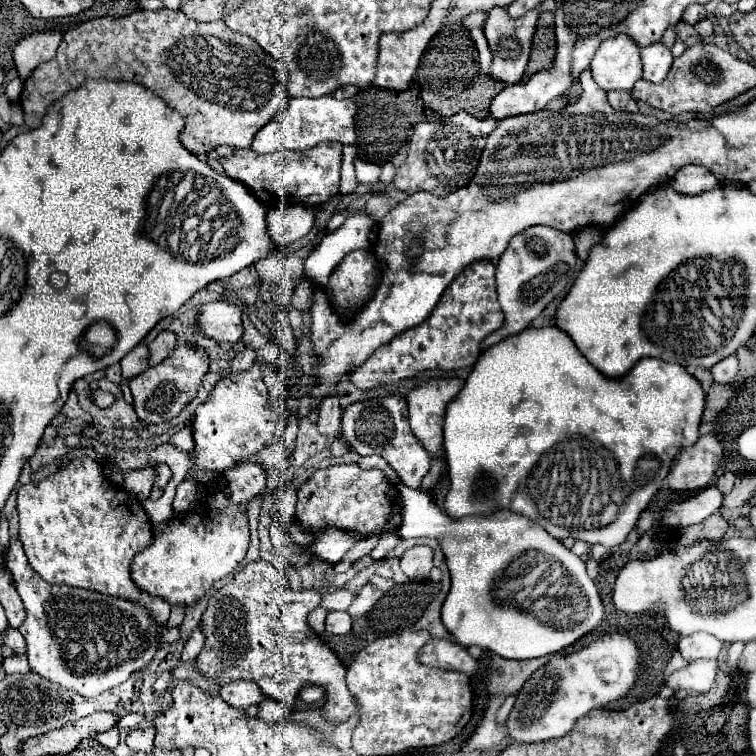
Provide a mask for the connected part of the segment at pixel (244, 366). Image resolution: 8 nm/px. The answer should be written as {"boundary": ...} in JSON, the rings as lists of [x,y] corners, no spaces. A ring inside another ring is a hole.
{"boundary":[[[244,346],[244,350],[238,352],[236,358],[232,360],[232,372],[248,370],[250,364],[254,364],[254,360],[256,360],[256,352],[254,352],[250,346]]]}

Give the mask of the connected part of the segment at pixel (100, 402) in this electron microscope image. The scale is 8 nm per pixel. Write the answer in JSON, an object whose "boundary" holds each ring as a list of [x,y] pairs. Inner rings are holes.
{"boundary":[[[90,388],[88,398],[100,408],[106,408],[106,406],[110,406],[110,404],[114,402],[114,396],[111,393],[102,391],[101,389],[93,391],[93,389]]]}

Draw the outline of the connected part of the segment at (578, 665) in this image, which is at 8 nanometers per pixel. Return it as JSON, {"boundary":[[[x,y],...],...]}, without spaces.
{"boundary":[[[606,634],[588,648],[576,650],[568,656],[554,654],[550,662],[534,672],[522,686],[506,722],[510,740],[530,744],[568,734],[576,720],[590,710],[606,708],[608,704],[624,698],[638,678],[638,668],[640,652],[628,634]]]}

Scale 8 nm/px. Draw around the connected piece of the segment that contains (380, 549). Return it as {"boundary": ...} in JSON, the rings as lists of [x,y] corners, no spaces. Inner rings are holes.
{"boundary":[[[394,530],[394,532],[384,532],[382,538],[380,538],[380,542],[378,542],[378,546],[370,552],[370,558],[372,558],[372,560],[382,560],[382,558],[386,558],[386,554],[392,552],[398,542],[400,542],[400,538],[398,538],[398,532],[396,532],[396,530]]]}

